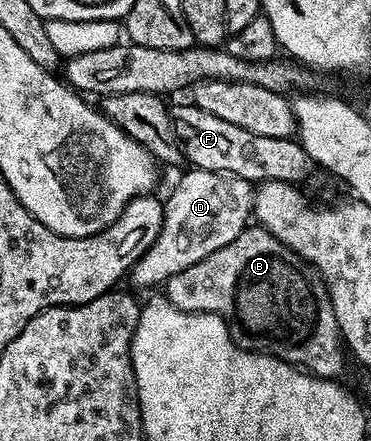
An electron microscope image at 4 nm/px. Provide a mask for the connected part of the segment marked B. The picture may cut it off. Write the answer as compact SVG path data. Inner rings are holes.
M260 225L247 226L240 237L224 245L224 249L208 253L204 261L196 261L196 265L188 265L188 269L176 273L176 277L172 277L164 285L164 298L181 311L221 315L230 325L232 341L245 351L275 355L277 359L283 359L319 379L337 380L338 374L346 367L348 355L344 350L336 313L322 274Z

